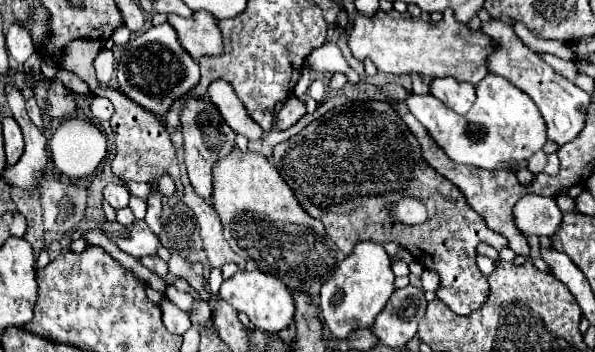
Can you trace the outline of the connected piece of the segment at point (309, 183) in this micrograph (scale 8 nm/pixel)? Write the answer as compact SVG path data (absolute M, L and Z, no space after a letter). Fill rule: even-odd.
M355 100L345 106L329 110L327 114L305 126L299 134L277 144L271 162L275 164L283 180L291 186L301 208L309 216L319 218L323 222L327 234L339 246L341 252L351 254L357 242L369 242L369 240L377 244L395 242L403 246L423 268L439 274L441 286L437 290L437 298L445 302L455 314L467 316L487 300L489 286L487 278L475 264L475 248L479 242L489 240L493 248L501 250L507 246L507 238L503 234L489 230L481 220L481 216L475 214L473 208L467 204L461 190L455 184L451 184L445 176L437 174L423 160L419 142L415 140L407 124L395 114L389 102ZM401 196L417 196L419 200L423 200L423 204L429 210L427 222L419 226L403 226L403 224L393 226L393 220L389 218L389 206L395 204Z

